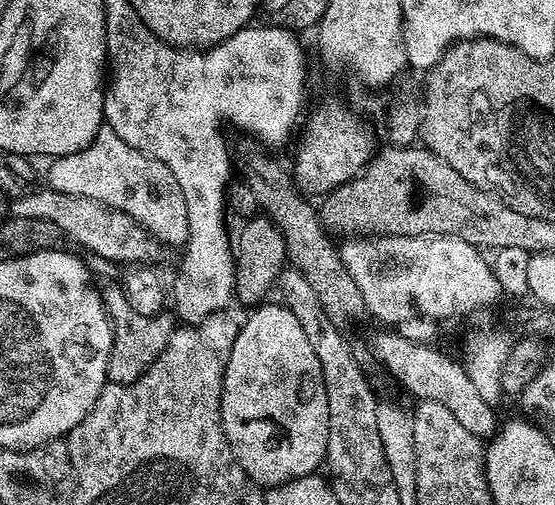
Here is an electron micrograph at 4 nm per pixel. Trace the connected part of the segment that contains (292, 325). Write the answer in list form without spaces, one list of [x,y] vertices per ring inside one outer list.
[[[279,301],[265,302],[253,311],[256,312],[245,323],[239,324],[234,349],[230,349],[230,357],[226,361],[220,412],[226,441],[230,441],[230,449],[238,465],[242,465],[245,476],[255,486],[267,489],[315,475],[321,470],[328,453],[330,405],[322,365],[298,317],[294,317],[290,308]]]

